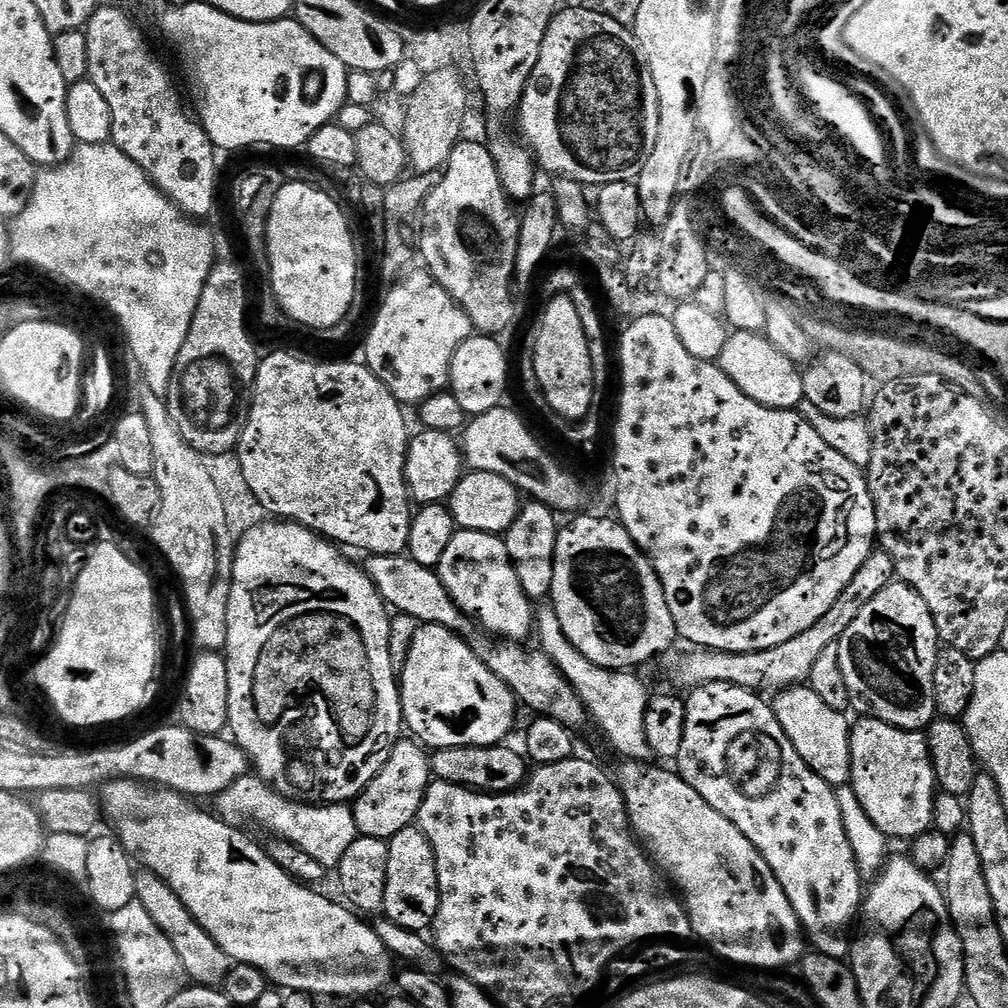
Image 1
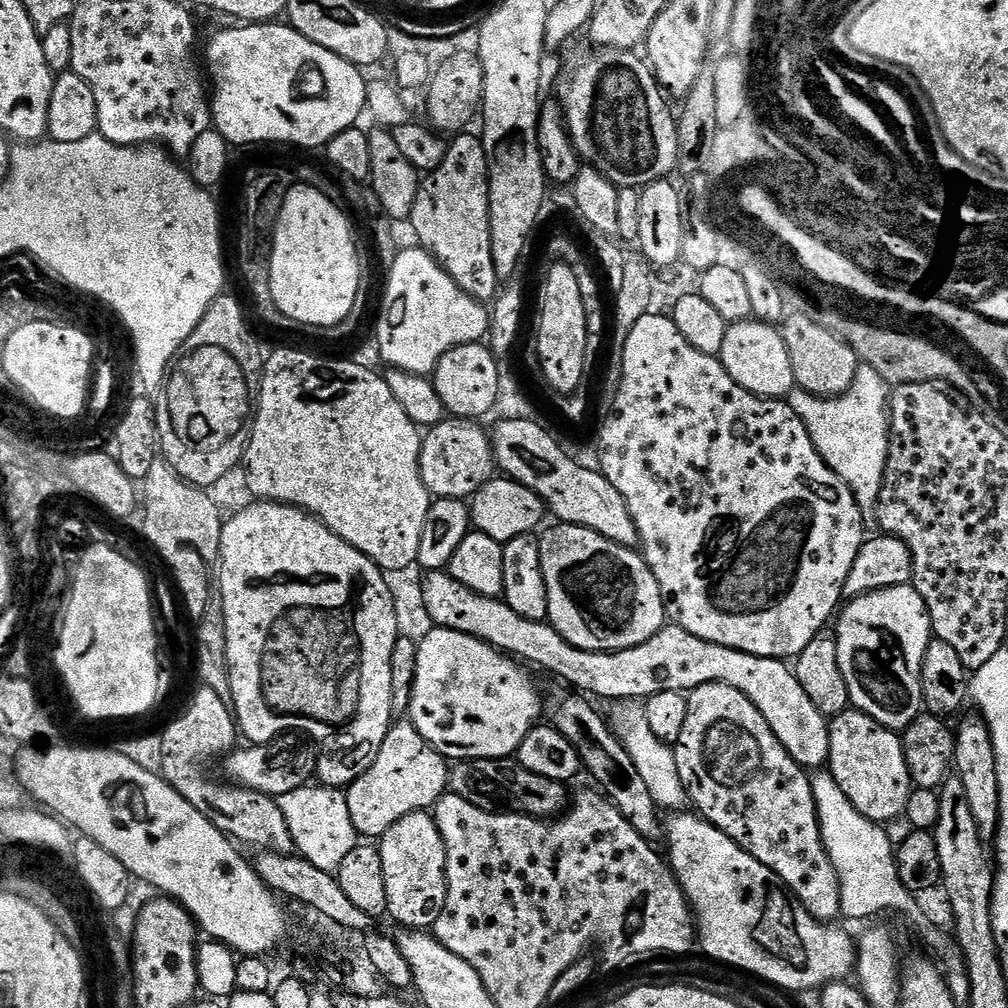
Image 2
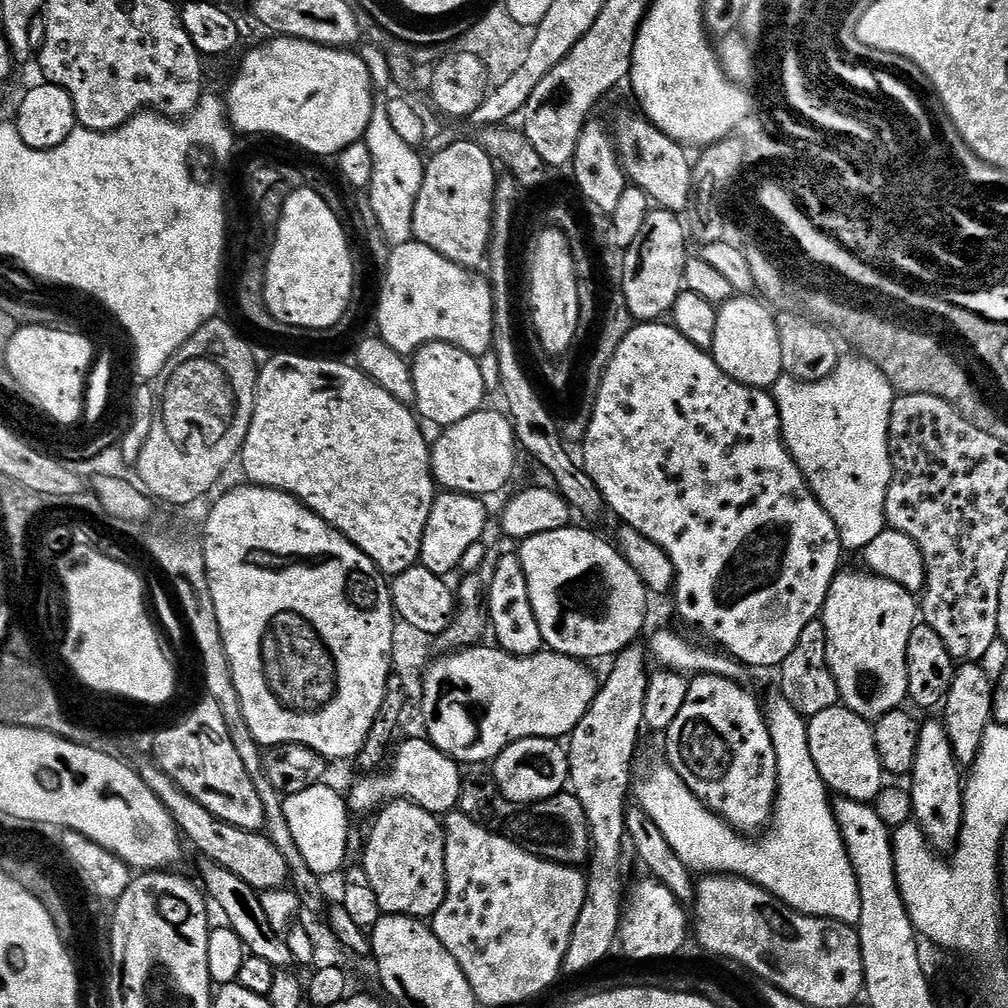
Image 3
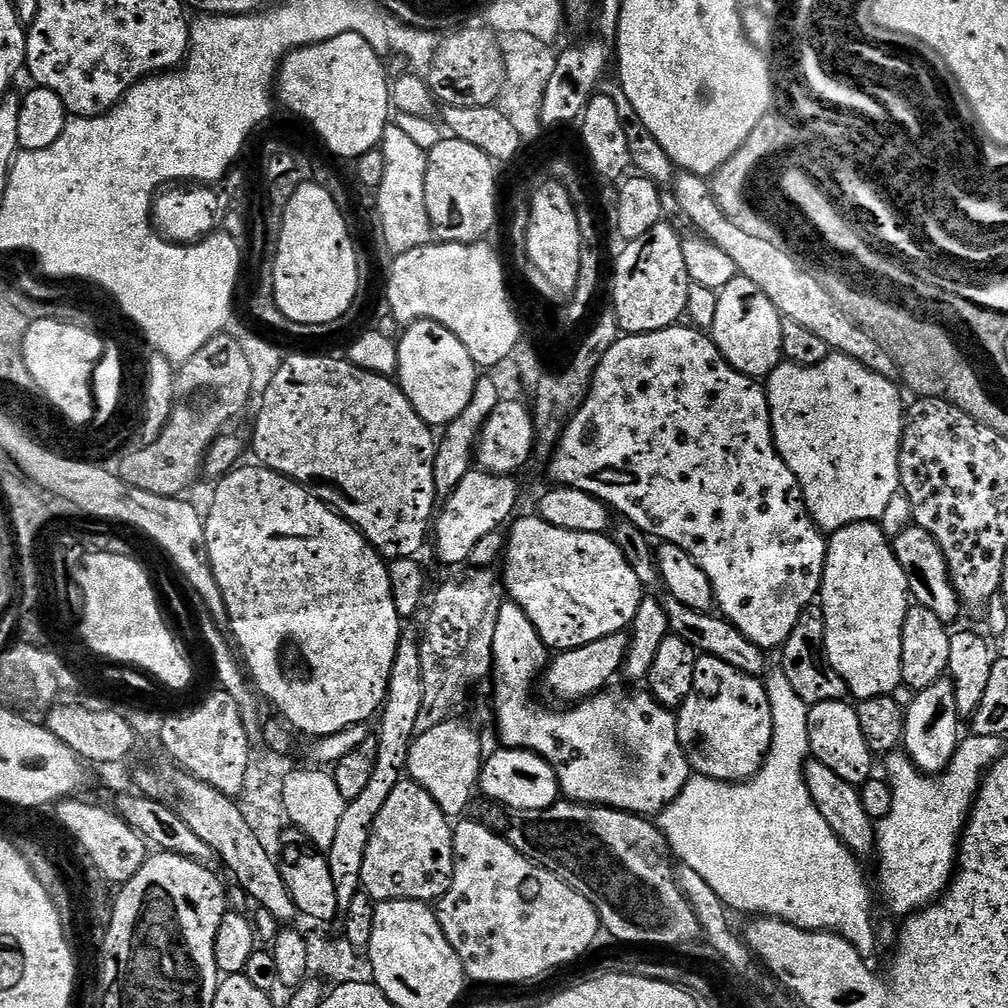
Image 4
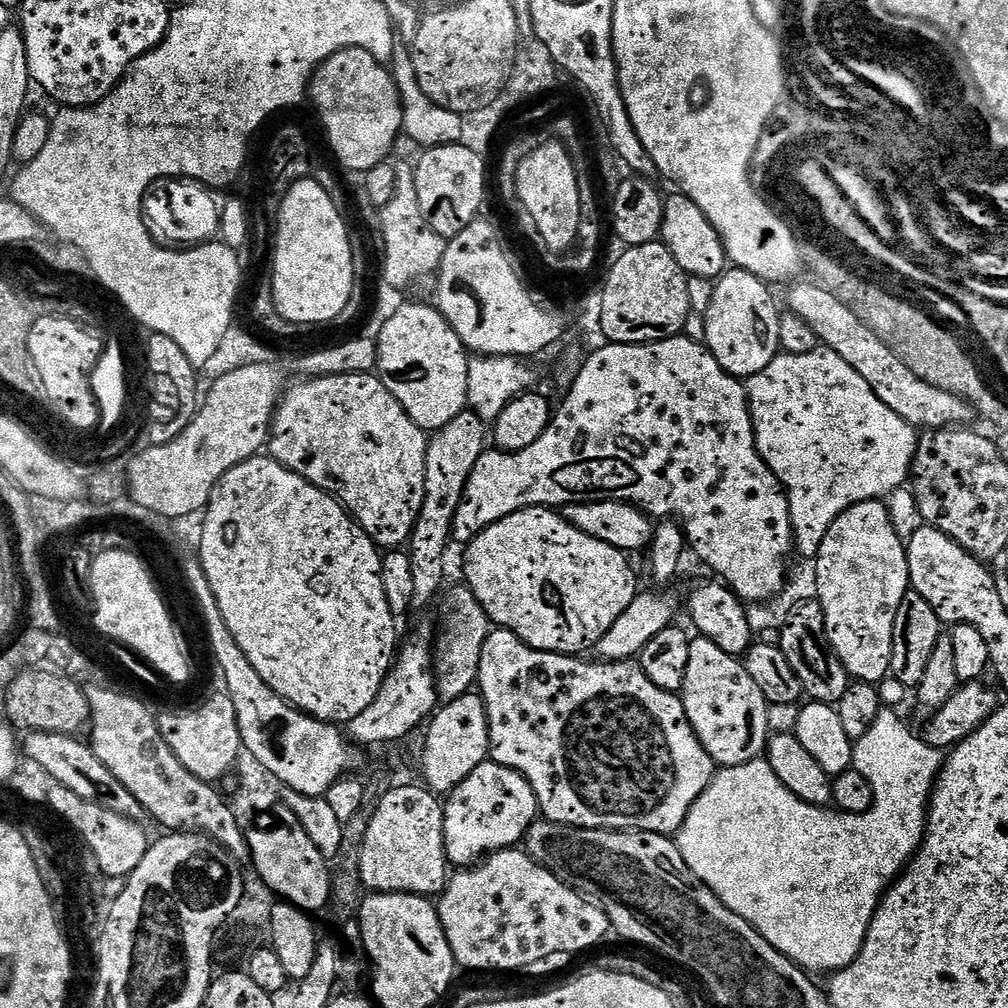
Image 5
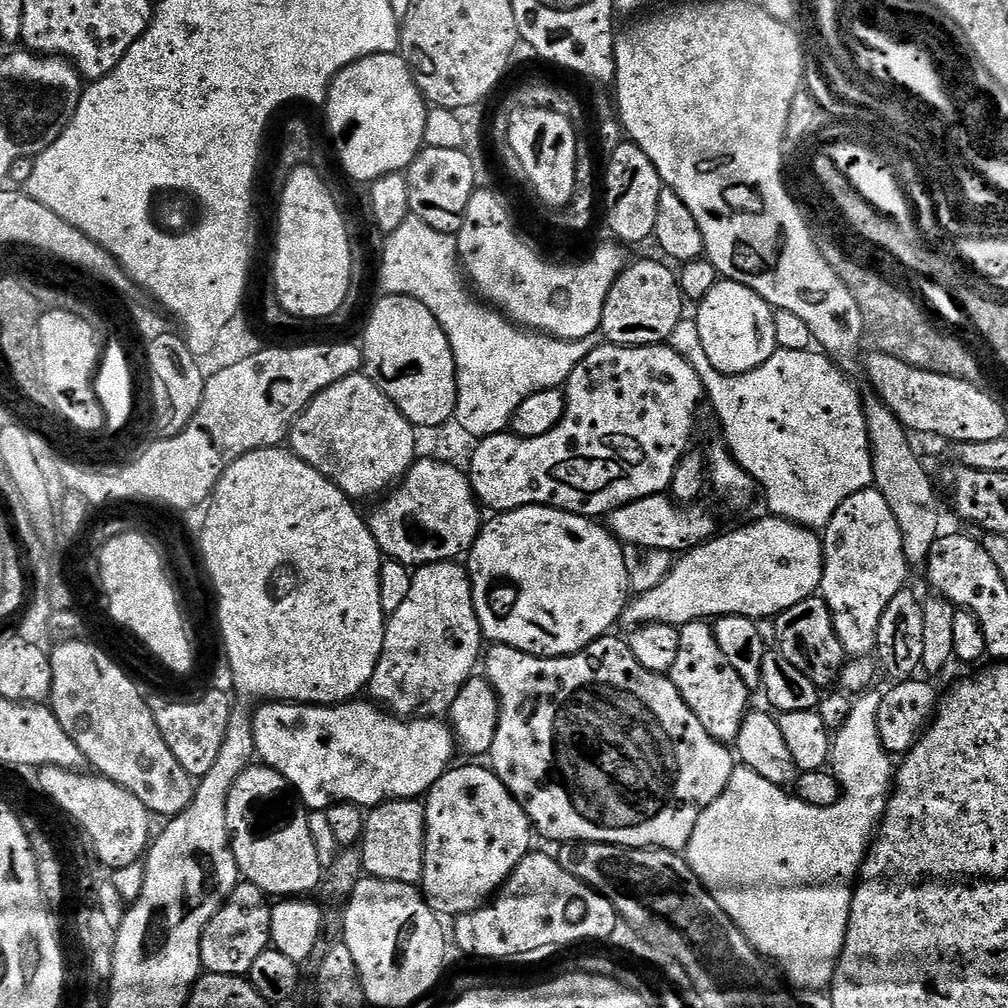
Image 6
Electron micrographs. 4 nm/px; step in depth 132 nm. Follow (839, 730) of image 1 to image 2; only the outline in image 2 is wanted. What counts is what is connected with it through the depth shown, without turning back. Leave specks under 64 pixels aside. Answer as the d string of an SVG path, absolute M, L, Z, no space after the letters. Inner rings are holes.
M447 571L428 572L423 577L421 588L426 611L435 627L458 630L462 634L478 638L498 652L517 661L534 664L550 675L565 680L569 689L592 698L601 696L604 700L612 700L611 702L643 702L654 694L691 694L703 684L728 684L734 690L746 694L750 702L754 702L762 718L766 718L770 730L774 730L778 742L782 742L782 746L800 763L801 768L820 770L827 765L830 754L829 717L822 715L818 706L814 706L810 694L806 694L795 671L789 665L787 668L784 660L718 646L673 623L660 628L654 638L638 646L630 646L617 652L591 652L566 642L566 638L562 638L562 634L558 634L556 627L547 620L522 618L522 614L510 610L510 606L503 599L478 594L462 586L462 582L448 575Z

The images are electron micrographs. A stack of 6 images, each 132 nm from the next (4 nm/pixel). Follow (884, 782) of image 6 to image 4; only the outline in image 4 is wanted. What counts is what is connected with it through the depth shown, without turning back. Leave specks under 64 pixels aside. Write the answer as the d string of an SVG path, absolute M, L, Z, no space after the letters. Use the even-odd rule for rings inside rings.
M769 671L766 676L768 701L772 707L772 745L768 747L768 756L759 772L747 782L712 780L709 776L693 775L689 779L687 786L678 794L678 798L674 798L674 802L670 802L664 807L663 812L659 813L658 827L665 838L668 839L668 846L672 850L673 857L680 864L690 866L690 870L702 874L702 878L706 878L707 884L714 889L714 894L718 894L718 898L722 898L724 905L731 909L733 913L756 912L752 914L757 917L774 916L776 919L784 920L787 924L793 924L795 928L809 934L835 934L841 936L843 940L852 943L853 949L861 957L868 958L868 955L875 950L876 944L878 945L878 932L875 927L872 929L872 916L868 913L868 884L864 881L863 870L860 869L861 861L844 845L840 837L834 834L834 830L830 830L826 818L822 818L822 814L818 814L818 806L814 806L814 798L810 798L810 790L806 788L806 782L804 781L806 756L796 752L796 716L803 717L805 715L806 705L802 702L802 698L798 698L798 694L794 694L794 686L790 686L790 678L786 678L784 671L775 671ZM965 735L947 772L937 776L921 772L903 751L896 750L887 757L892 767L894 810L876 824L875 851L878 856L880 852L880 888L900 918L935 904L951 884L958 867L960 837L964 835L976 794L986 770L1005 755L1004 743L998 736Z

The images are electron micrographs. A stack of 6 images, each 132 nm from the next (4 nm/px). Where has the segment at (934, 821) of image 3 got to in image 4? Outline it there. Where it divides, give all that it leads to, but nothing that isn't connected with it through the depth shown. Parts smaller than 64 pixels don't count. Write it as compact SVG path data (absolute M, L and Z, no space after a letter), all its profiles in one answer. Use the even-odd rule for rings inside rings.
M951 679L934 682L934 686L926 686L926 690L915 693L911 699L904 712L903 751L921 772L943 774L947 772L948 764L954 758L962 739L962 717L958 710L958 702L954 698Z

